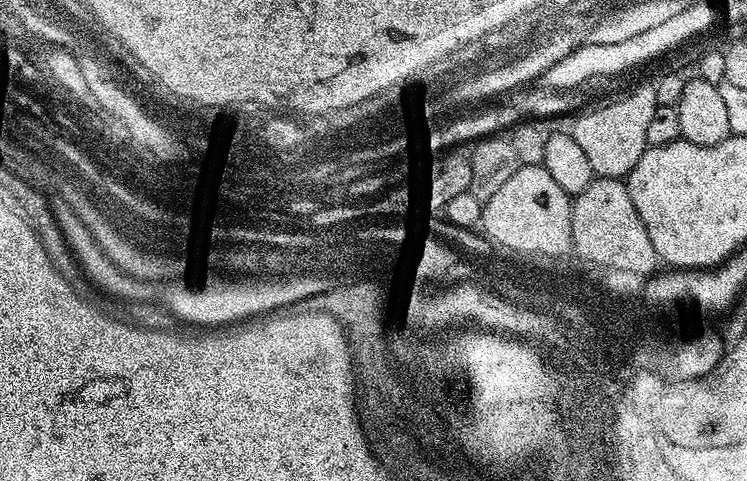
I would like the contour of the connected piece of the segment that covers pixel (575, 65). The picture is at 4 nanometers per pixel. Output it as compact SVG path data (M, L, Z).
M696 2L688 8L678 12L669 13L662 24L659 24L647 32L642 32L616 44L584 45L571 52L570 55L546 72L539 78L539 85L543 85L545 91L571 91L577 89L588 80L602 78L604 76L616 76L634 66L640 66L648 60L654 60L671 49L674 50L688 40L708 31L716 22L718 12L708 2Z

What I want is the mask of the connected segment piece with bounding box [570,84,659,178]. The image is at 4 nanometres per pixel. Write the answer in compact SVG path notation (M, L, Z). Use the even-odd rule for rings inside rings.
M648 84L648 86L638 87L627 98L582 115L575 122L573 128L570 128L570 135L574 138L574 142L578 142L578 146L582 146L586 158L592 156L590 166L597 177L627 177L632 167L638 162L638 158L644 153L646 147L644 128L647 128L654 110L658 107L655 87ZM600 144L604 144L604 148L608 148L608 156L600 156ZM628 144L632 147L629 152ZM596 160L600 160L600 164L612 164L612 168L600 168L600 164L596 164Z

